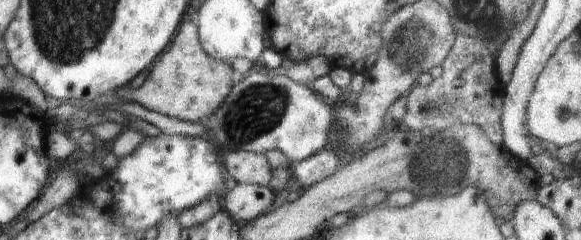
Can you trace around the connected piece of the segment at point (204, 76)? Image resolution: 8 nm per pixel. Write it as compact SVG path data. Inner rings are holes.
M186 22L179 26L172 44L168 50L154 61L144 84L139 88L130 89L124 86L119 90L119 95L138 102L154 112L166 114L178 120L196 122L216 112L216 108L224 102L232 84L233 68L224 60L216 60L204 52L199 42L199 32L195 22Z

